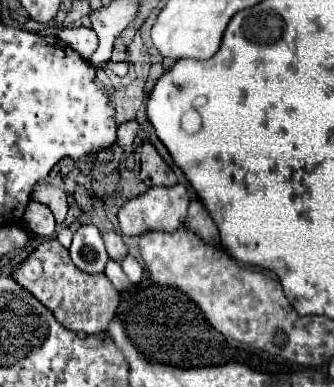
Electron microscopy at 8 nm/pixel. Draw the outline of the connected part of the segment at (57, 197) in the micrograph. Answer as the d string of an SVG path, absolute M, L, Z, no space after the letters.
M36 184L32 200L38 200L38 202L46 204L54 212L54 218L56 218L58 224L64 222L64 218L68 214L67 195L64 190L56 188L56 186L50 186L50 184Z

